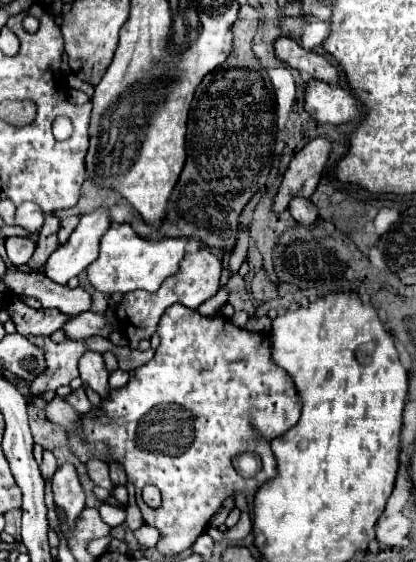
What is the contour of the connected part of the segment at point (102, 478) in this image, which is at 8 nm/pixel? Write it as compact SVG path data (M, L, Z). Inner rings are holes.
M88 460L88 476L90 480L96 484L96 486L102 486L106 490L112 490L114 484L110 482L110 476L108 476L108 466L102 462L102 460Z

